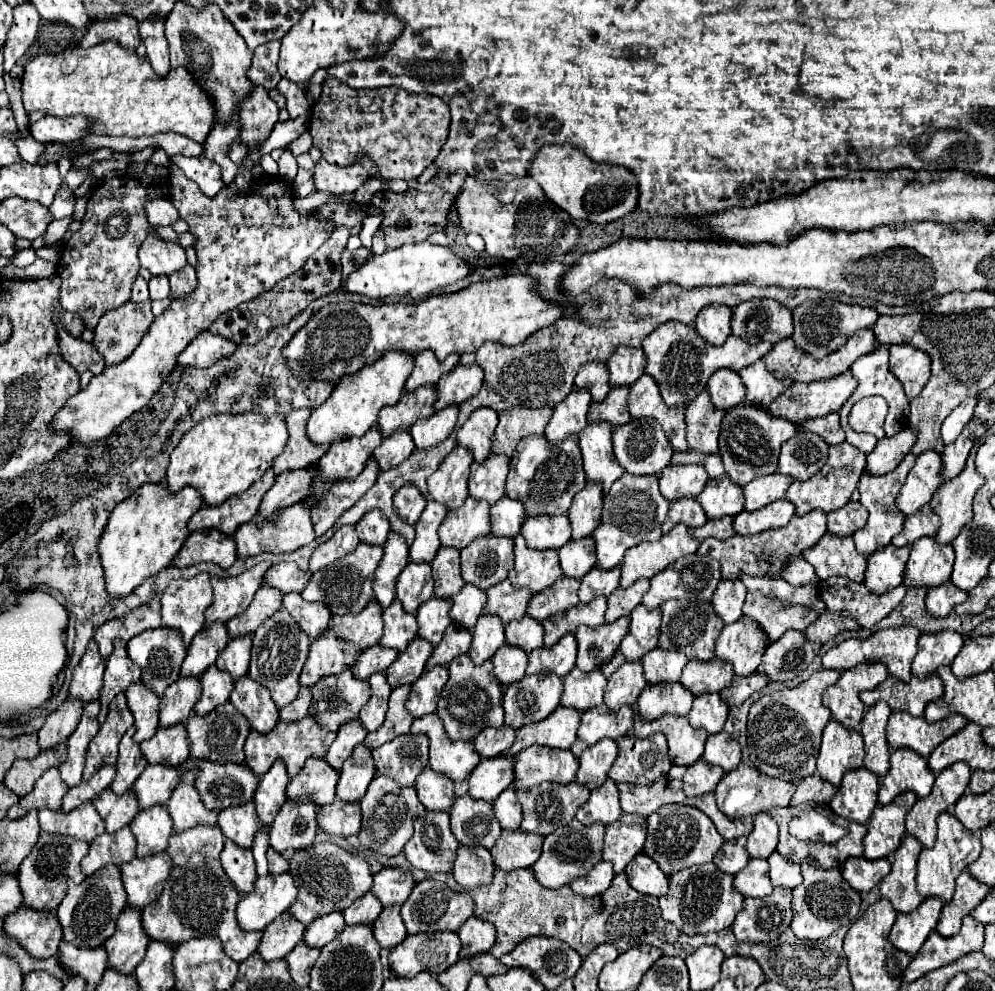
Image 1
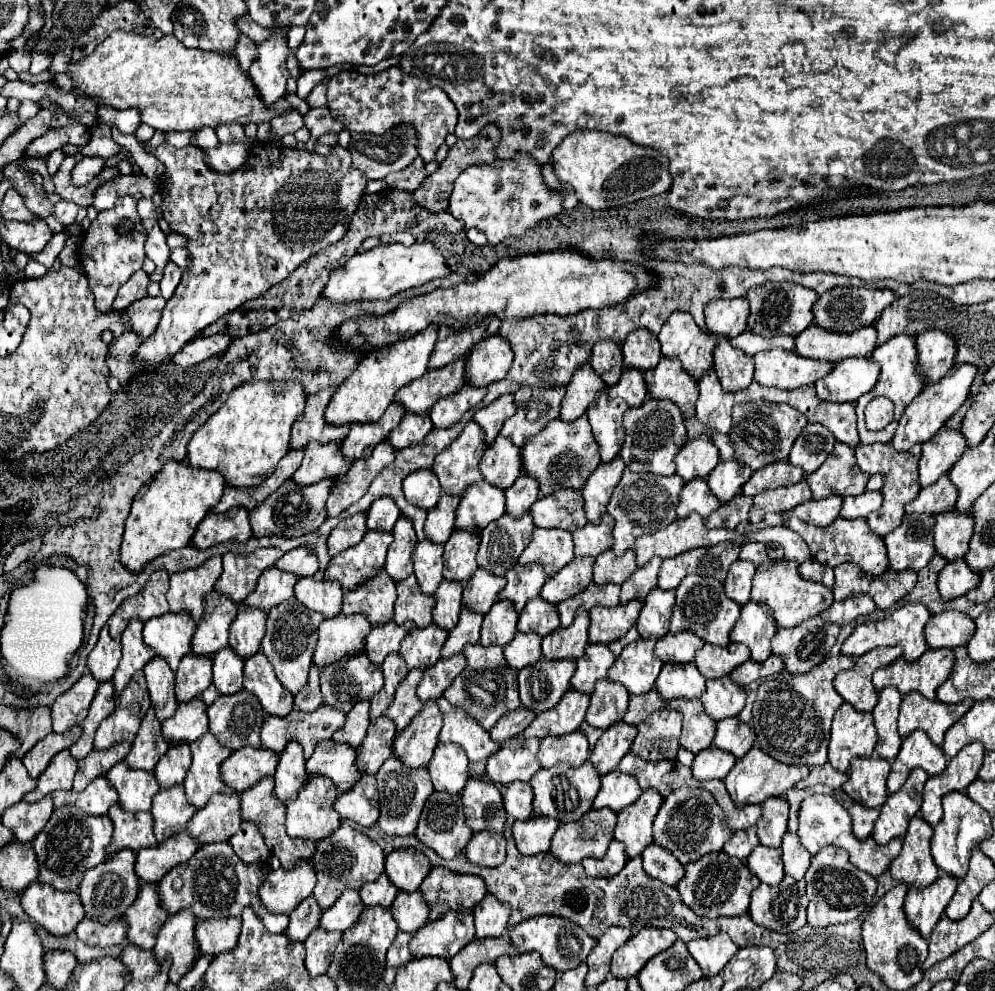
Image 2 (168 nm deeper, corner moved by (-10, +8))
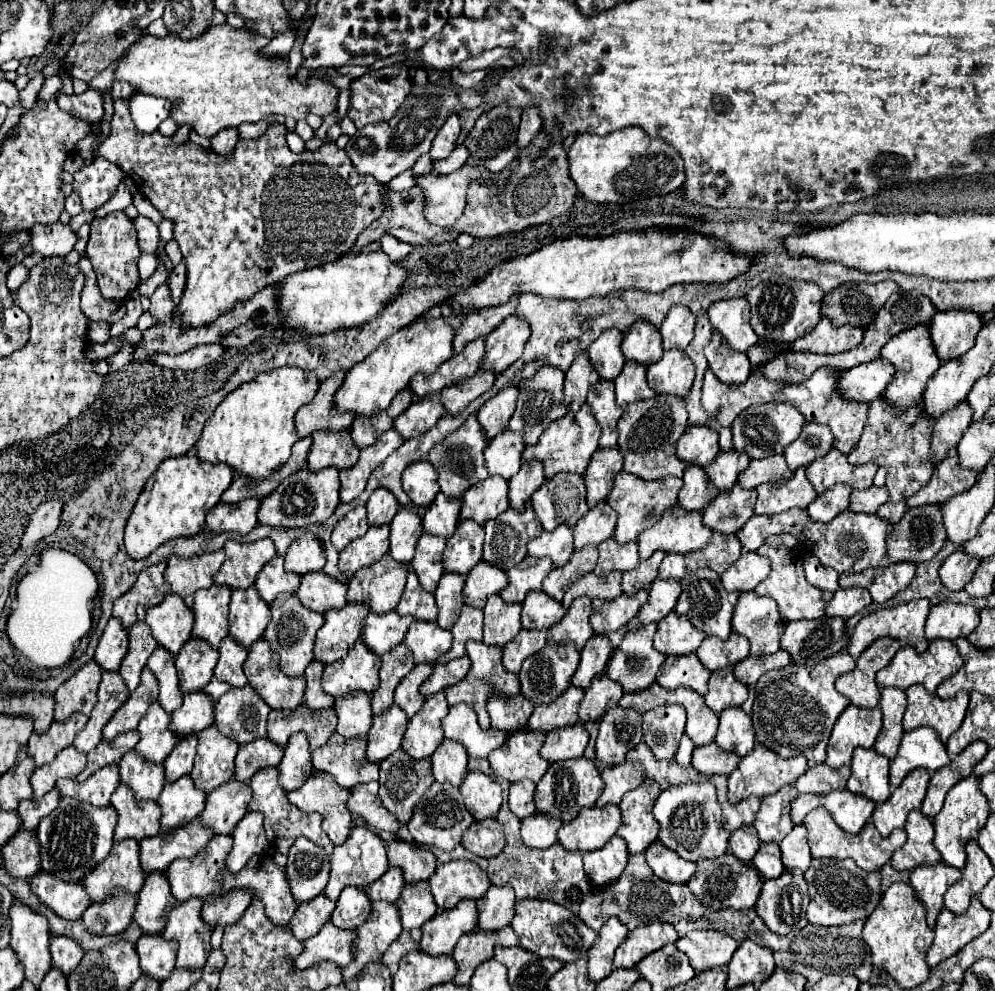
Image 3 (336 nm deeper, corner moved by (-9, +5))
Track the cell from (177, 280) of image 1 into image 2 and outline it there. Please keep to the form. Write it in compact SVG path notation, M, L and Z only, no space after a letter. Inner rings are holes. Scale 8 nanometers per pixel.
M175 248L175 250L171 252L171 260L173 260L177 266L181 266L183 270L191 266L191 258L189 258L189 252L187 252L185 248Z

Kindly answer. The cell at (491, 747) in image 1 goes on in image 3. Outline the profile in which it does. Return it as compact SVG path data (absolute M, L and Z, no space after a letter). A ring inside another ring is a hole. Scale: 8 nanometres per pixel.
M522 693L512 697L492 695L488 701L488 715L492 729L504 729L514 733L528 725L528 717L532 715L534 705L522 697Z

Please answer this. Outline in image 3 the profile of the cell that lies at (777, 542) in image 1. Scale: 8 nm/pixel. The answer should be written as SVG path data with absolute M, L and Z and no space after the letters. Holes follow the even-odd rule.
M834 485L832 489L828 489L828 493L816 495L816 499L808 505L806 511L812 517L812 521L828 523L836 515L840 515L842 511L848 509L850 493L852 493L852 489L848 489L848 485Z

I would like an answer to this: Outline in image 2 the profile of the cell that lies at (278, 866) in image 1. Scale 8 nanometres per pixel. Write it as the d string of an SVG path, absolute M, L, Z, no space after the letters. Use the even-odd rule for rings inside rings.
M271 776L263 778L253 788L249 788L241 794L241 818L245 822L253 822L261 830L267 848L277 856L281 866L285 869L291 870L293 864L297 864L301 858L305 858L305 860L311 858L311 854L315 852L315 846L317 846L315 842L291 838L285 832L285 806L281 806L281 802L277 802L277 798L273 796L273 778Z

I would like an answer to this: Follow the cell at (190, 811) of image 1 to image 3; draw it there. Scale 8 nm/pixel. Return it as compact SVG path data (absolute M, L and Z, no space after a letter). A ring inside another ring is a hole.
M216 725L202 729L198 733L198 753L194 759L194 769L190 777L196 787L210 793L218 785L234 777L234 757L238 743L230 737L224 737Z

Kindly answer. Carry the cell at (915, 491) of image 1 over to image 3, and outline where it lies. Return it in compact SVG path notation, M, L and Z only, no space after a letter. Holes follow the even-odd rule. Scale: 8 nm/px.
M960 401L952 411L944 411L940 419L934 423L932 433L932 453L936 463L940 463L948 449L956 447L964 429L972 423L972 409L968 409L968 401Z

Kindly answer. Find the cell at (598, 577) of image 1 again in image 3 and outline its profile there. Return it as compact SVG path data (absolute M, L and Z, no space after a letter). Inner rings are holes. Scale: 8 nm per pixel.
M614 539L604 541L598 547L598 563L594 567L596 575L608 575L612 571L630 571L634 569L640 559L638 559L638 543L628 543L628 545L618 545Z

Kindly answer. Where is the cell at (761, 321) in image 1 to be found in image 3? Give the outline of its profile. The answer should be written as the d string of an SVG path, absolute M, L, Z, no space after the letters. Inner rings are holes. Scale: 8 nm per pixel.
M780 275L770 277L768 281L760 281L760 285L752 287L746 295L752 307L752 327L764 341L792 343L794 339L810 333L822 319L822 313L820 313L822 297L824 297L824 291L816 283L794 281Z

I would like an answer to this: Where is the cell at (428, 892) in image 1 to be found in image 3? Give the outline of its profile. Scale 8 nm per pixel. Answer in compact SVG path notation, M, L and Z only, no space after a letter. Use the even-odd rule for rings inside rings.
M460 859L438 865L428 883L440 911L456 907L462 899L480 899L490 887L488 875L476 863Z

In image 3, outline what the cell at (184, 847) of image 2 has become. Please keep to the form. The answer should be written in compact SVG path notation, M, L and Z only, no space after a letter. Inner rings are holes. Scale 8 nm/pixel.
M196 817L190 825L174 829L172 833L158 833L156 837L140 841L140 865L144 873L166 871L174 859L194 857L212 837L212 829L202 825L200 817Z

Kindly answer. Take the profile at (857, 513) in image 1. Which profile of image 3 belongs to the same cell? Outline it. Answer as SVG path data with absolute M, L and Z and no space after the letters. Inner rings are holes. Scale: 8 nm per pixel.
M872 485L870 489L862 489L862 491L854 489L848 509L854 513L876 513L884 501L888 501L888 489Z

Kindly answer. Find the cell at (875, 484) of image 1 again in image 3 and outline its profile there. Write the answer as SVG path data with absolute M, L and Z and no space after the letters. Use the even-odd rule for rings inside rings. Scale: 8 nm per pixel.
M878 397L870 403L868 423L864 427L862 439L848 455L850 463L864 463L864 461L876 461L878 465L886 467L886 487L890 491L888 501L878 509L880 517L888 519L890 523L900 521L900 517L906 513L906 499L914 495L920 487L924 487L934 471L932 451L930 451L930 437L932 437L932 425L934 417L928 417L922 413L924 401L920 399L918 405L908 409L896 409L886 397Z

